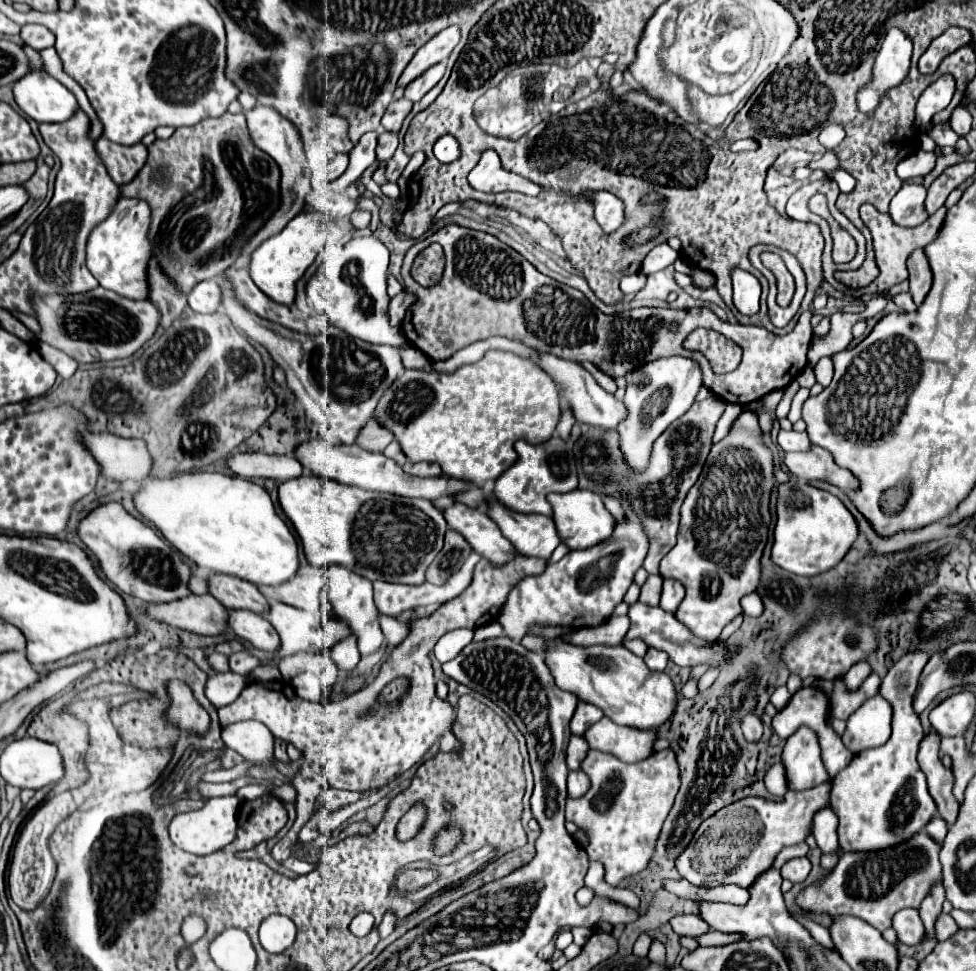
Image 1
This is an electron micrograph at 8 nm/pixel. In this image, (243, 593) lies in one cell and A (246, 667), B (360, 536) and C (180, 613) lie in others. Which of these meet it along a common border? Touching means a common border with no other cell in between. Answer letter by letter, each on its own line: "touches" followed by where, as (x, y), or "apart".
A: apart
B: apart
C: touches (219, 601)

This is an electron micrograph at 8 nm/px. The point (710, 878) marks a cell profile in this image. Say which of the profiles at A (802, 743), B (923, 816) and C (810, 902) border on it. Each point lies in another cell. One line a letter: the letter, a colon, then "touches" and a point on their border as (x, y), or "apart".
A: touches (810, 787)
B: touches (829, 793)
C: apart

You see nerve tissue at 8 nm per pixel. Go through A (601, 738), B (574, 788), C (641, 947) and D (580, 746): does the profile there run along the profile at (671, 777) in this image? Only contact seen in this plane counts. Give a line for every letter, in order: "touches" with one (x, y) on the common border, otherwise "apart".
A: touches (620, 758)
B: touches (579, 797)
C: apart
D: touches (585, 758)

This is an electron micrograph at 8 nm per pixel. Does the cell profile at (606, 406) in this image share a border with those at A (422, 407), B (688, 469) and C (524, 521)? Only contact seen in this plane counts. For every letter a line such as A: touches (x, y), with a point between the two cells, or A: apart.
A: touches (549, 376)
B: touches (600, 427)
C: apart

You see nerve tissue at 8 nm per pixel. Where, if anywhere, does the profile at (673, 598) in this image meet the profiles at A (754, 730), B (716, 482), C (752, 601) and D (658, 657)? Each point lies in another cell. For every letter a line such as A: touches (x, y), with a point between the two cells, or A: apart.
A: apart
B: touches (684, 590)
C: apart
D: apart

